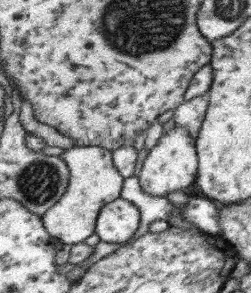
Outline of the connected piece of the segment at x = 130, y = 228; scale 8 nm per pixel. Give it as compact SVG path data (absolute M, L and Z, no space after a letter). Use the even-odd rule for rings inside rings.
M119 197L101 208L94 232L103 243L123 244L137 231L139 220L139 208Z

